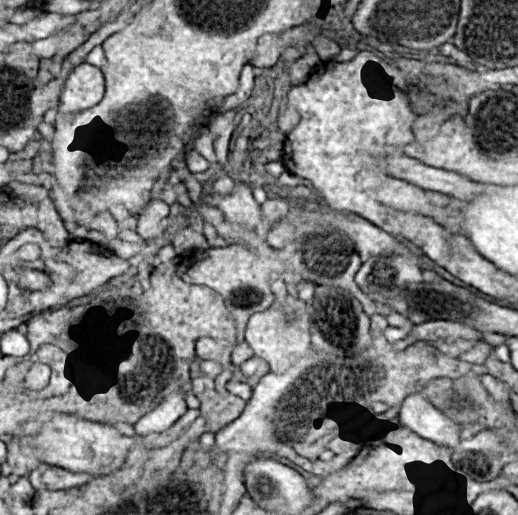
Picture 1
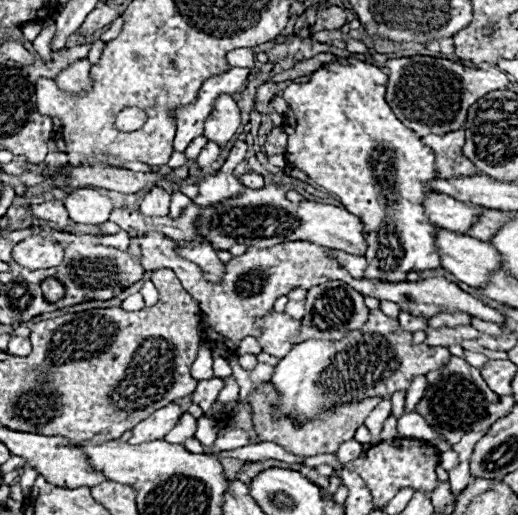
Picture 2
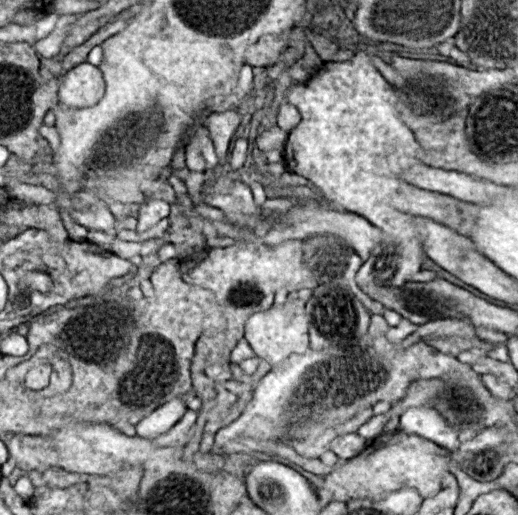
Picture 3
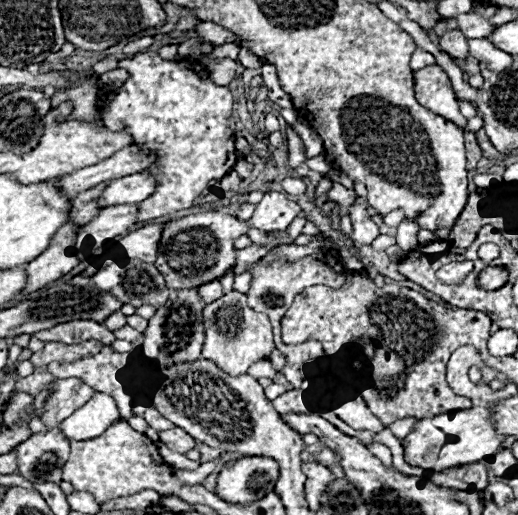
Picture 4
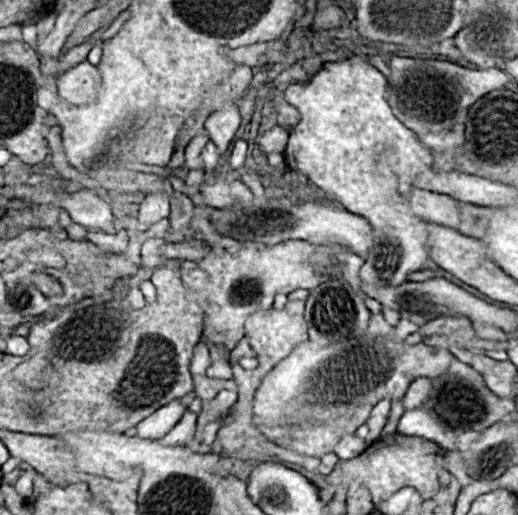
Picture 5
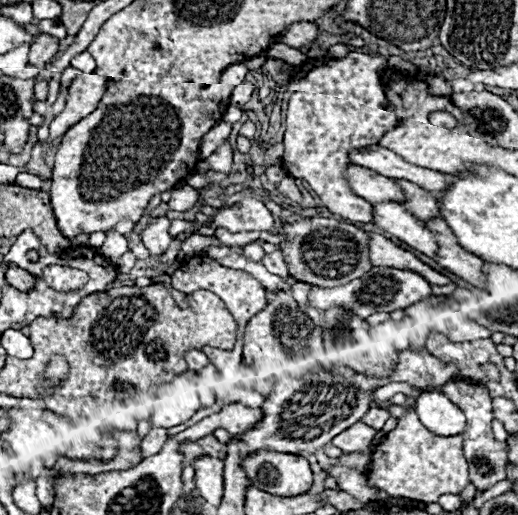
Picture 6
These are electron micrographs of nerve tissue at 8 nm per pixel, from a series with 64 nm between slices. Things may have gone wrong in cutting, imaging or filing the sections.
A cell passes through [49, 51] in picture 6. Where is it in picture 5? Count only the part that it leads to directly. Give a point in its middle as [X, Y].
[93, 20]

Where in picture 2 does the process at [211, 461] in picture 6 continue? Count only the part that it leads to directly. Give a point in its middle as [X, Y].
[239, 509]

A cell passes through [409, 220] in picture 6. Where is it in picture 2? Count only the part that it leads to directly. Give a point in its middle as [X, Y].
[471, 260]

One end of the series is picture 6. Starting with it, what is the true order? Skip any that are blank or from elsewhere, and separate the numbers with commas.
6, 4, 1, 3, 5, 2

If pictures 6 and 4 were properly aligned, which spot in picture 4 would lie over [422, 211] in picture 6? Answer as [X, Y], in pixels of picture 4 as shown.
[97, 208]

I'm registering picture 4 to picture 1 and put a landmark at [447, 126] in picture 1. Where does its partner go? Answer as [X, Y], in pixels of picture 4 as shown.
[70, 126]

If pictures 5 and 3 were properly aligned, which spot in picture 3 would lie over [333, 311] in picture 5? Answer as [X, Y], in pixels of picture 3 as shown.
[333, 311]

